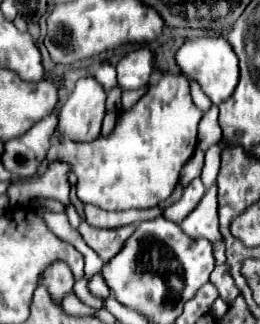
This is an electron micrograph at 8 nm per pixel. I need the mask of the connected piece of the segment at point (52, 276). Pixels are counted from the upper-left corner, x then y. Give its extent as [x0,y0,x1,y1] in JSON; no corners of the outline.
[42,261,74,301]

